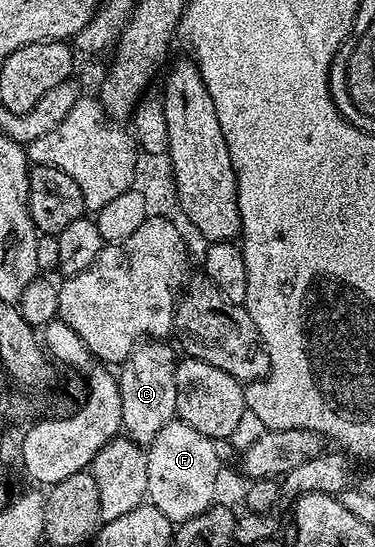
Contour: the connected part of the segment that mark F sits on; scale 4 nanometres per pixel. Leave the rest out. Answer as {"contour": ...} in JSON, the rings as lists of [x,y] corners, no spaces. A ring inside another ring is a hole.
{"contour":[[[175,417],[170,423],[164,425],[156,437],[148,445],[146,460],[148,461],[148,503],[149,506],[160,509],[164,517],[177,525],[204,513],[215,506],[214,494],[218,491],[218,447],[215,440],[204,437],[204,433],[196,433],[192,425]]]}

